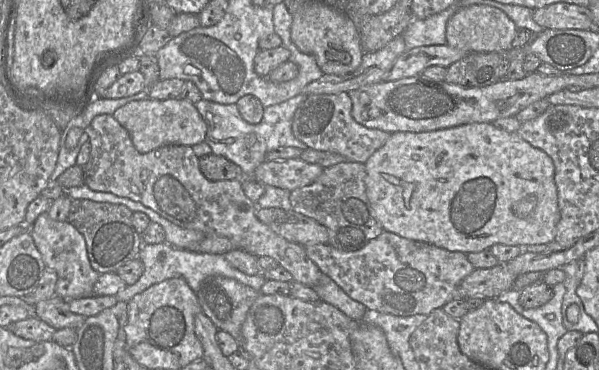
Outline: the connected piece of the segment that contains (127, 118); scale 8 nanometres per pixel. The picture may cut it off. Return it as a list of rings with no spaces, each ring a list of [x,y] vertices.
[[[179,98],[131,101],[112,116],[128,131],[134,147],[142,154],[168,145],[194,146],[205,140],[208,128],[195,105]]]

